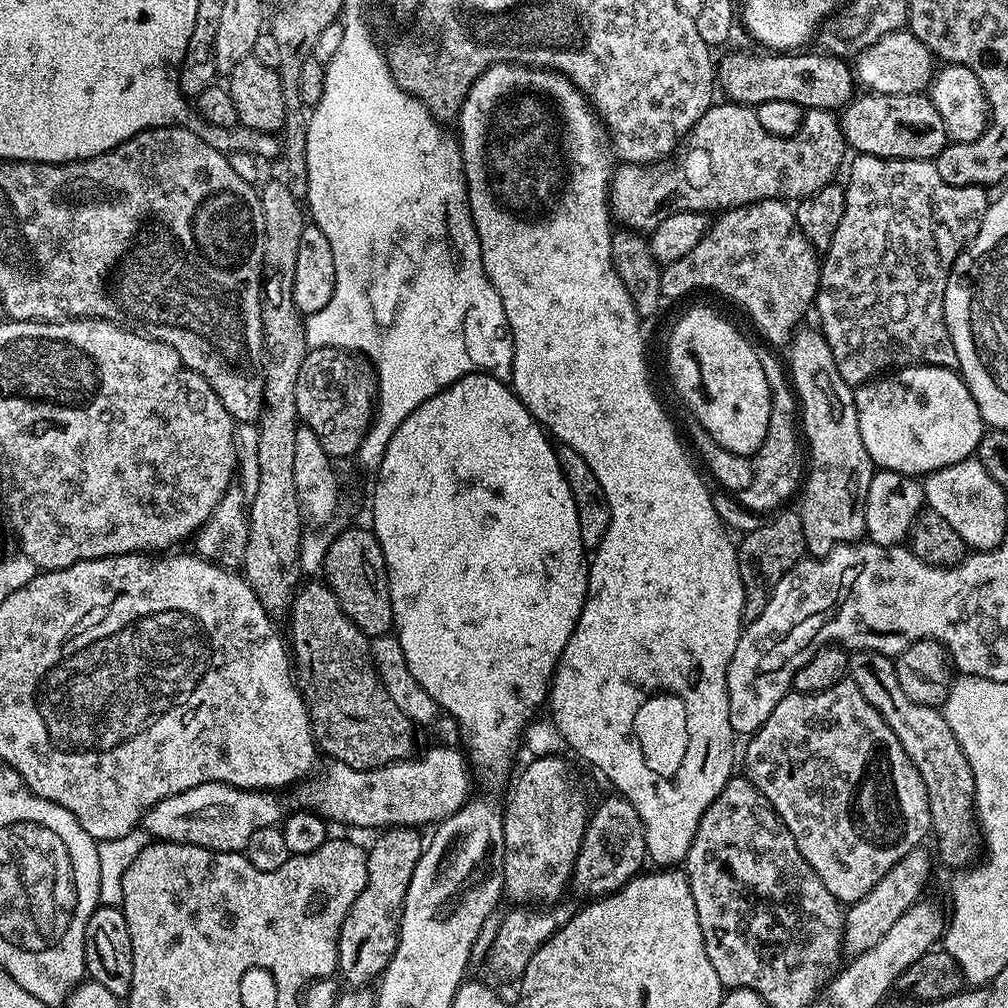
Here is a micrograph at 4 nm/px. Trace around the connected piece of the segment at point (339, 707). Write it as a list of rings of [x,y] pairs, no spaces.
[[[316,578],[309,580],[296,590],[286,636],[317,749],[355,768],[381,768],[395,760],[409,759],[416,740],[414,725],[386,694],[372,665],[369,637],[350,622],[327,584]]]

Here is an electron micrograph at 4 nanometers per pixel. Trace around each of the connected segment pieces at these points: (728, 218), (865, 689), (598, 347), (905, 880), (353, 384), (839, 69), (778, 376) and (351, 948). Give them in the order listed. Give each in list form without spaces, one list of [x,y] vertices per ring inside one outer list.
[[[756,200],[753,204],[742,204],[738,208],[721,211],[711,221],[702,242],[698,242],[698,246],[694,246],[694,250],[690,250],[686,258],[678,258],[678,262],[667,265],[661,271],[662,297],[665,301],[676,300],[699,288],[717,292],[744,308],[745,314],[756,323],[757,330],[769,340],[765,340],[769,345],[787,345],[794,335],[794,329],[801,323],[799,320],[816,303],[821,263],[816,249],[812,247],[806,234],[802,234],[802,226],[798,226],[791,203],[783,200]]]
[[[865,648],[853,651],[848,657],[847,679],[853,680],[862,690],[862,698],[874,706],[884,721],[902,742],[902,748],[914,762],[922,782],[926,786],[932,826],[931,835],[936,835],[938,860],[951,870],[963,870],[977,863],[982,852],[980,826],[976,819],[976,791],[970,762],[954,736],[954,730],[946,722],[943,711],[931,704],[910,702],[898,686],[898,674],[893,657]]]
[[[491,64],[470,86],[464,105],[460,108],[459,124],[458,147],[468,183],[468,205],[484,255],[484,269],[494,290],[498,290],[502,298],[512,331],[514,362],[510,387],[528,407],[534,419],[560,444],[578,450],[578,454],[586,458],[586,466],[590,466],[598,482],[602,482],[604,497],[610,506],[610,530],[595,548],[593,556],[596,557],[591,557],[588,565],[588,599],[584,602],[574,634],[570,642],[566,642],[566,650],[562,650],[552,674],[550,719],[565,745],[573,748],[586,763],[600,768],[601,774],[616,787],[613,789],[619,795],[627,796],[634,810],[638,810],[638,818],[642,818],[644,827],[644,847],[651,863],[653,860],[656,866],[676,866],[679,860],[680,863],[687,861],[702,814],[706,814],[710,802],[714,802],[728,781],[733,779],[732,767],[738,764],[738,736],[732,731],[728,701],[728,663],[738,646],[744,624],[744,591],[742,578],[738,574],[737,545],[734,540],[732,544],[733,537],[718,518],[718,510],[714,510],[712,492],[704,485],[705,477],[701,469],[692,465],[688,457],[689,449],[686,444],[684,449],[683,442],[676,437],[676,428],[648,381],[648,356],[644,353],[644,332],[640,329],[642,317],[636,312],[632,295],[628,293],[612,261],[614,217],[610,211],[608,190],[614,171],[614,156],[610,151],[610,133],[604,121],[597,116],[595,108],[574,86],[574,82],[570,82],[562,73],[554,72],[551,68],[530,68],[526,64]]]
[[[921,846],[910,850],[910,854],[898,858],[898,862],[894,862],[894,866],[890,866],[886,875],[876,883],[874,890],[858,898],[858,902],[854,902],[844,912],[842,948],[849,957],[870,950],[870,946],[878,946],[882,934],[886,934],[886,930],[890,930],[890,926],[894,926],[894,922],[898,922],[898,918],[902,918],[902,914],[906,914],[906,910],[913,908],[923,897],[920,895],[928,884],[928,875],[932,872],[932,860],[934,864],[933,853],[931,851],[928,853],[926,849],[927,847]]]
[[[314,348],[304,356],[302,370],[298,370],[296,405],[299,423],[317,435],[325,454],[355,457],[368,427],[371,426],[378,393],[376,377],[371,367],[359,364],[357,357],[341,348]]]
[[[796,50],[791,54],[764,54],[755,56],[752,52],[732,52],[729,56],[719,57],[715,65],[718,88],[725,92],[729,101],[755,106],[762,102],[786,101],[794,102],[802,109],[827,108],[829,110],[843,109],[853,99],[854,72],[847,59],[833,56],[823,50]]]
[[[766,372],[766,382],[770,386],[770,426],[766,426],[766,438],[756,451],[752,460],[754,478],[750,482],[748,496],[744,496],[744,505],[752,512],[772,514],[777,511],[792,495],[797,495],[805,475],[805,465],[800,465],[802,456],[802,428],[798,423],[798,397],[790,383],[790,376],[785,372]]]
[[[412,826],[389,827],[367,849],[366,886],[354,898],[354,906],[350,906],[338,938],[338,976],[348,983],[345,985],[349,989],[363,989],[375,976],[383,977],[389,971],[394,950],[400,947],[400,919],[408,902],[410,878],[416,875],[416,864],[422,858],[422,839],[416,832],[419,831]]]

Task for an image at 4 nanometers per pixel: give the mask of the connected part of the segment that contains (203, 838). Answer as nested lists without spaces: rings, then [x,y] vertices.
[[[206,782],[182,794],[162,798],[144,813],[142,826],[149,837],[169,844],[202,846],[215,852],[244,852],[254,830],[281,823],[280,800],[275,791],[235,788],[233,784]]]

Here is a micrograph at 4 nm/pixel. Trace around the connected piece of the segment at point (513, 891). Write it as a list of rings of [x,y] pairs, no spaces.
[[[563,755],[529,759],[520,772],[508,805],[503,805],[504,890],[507,899],[524,906],[529,902],[556,902],[569,887],[578,850],[588,829],[590,804],[584,801],[576,772]]]

